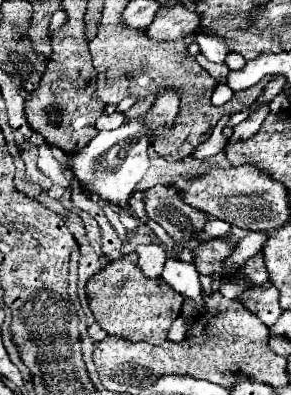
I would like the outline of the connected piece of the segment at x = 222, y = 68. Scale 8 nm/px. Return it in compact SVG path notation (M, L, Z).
M202 55L202 67L220 83L228 83L228 75L230 75L230 67L226 67L226 63L222 65L214 65L210 61L206 61L206 57Z

